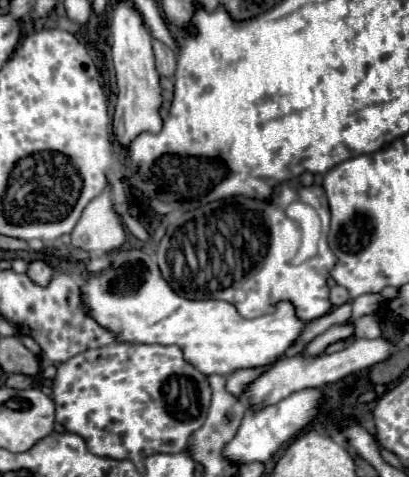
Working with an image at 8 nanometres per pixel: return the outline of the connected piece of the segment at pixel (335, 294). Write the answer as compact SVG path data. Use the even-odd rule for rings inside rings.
M339 285L331 287L331 293L329 293L329 297L331 297L331 303L333 303L333 307L337 307L337 305L343 305L343 303L347 303L347 301L349 301L347 289L345 289L345 287L339 287Z

